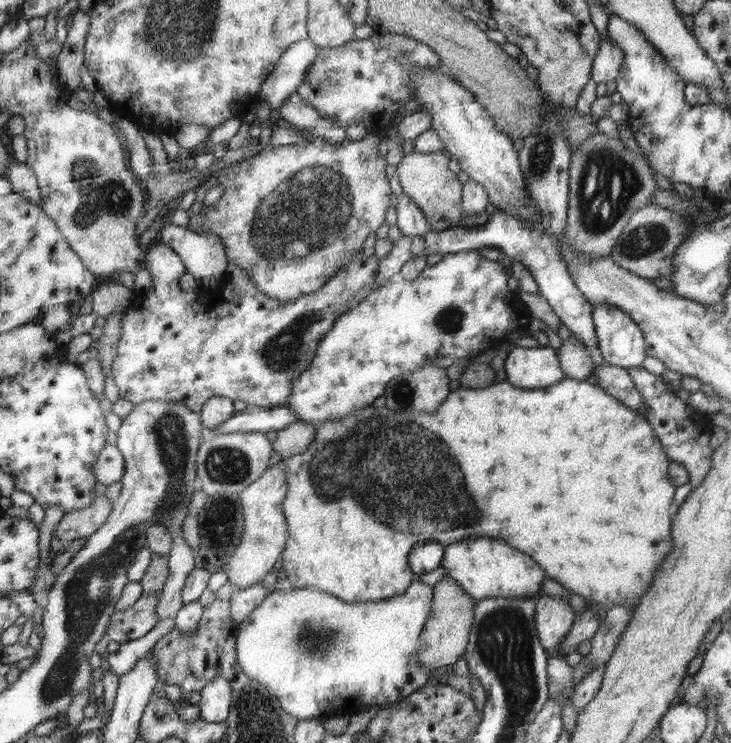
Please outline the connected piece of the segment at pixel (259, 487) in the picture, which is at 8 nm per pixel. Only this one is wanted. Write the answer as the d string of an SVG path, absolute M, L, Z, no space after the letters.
M282 459L278 464L268 467L259 480L239 493L240 511L246 520L244 534L226 561L225 568L228 582L235 590L261 583L267 574L273 572L274 564L283 557L282 552L288 541L288 525L281 508L287 492L286 468Z

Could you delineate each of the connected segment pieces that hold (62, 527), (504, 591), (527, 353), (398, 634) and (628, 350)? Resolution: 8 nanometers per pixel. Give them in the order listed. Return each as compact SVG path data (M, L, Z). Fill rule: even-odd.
M105 494L99 496L91 506L65 513L54 534L66 544L84 537L88 538L108 521L112 510L112 500Z
M490 538L464 540L450 544L443 554L442 568L455 579L464 591L472 594L476 601L484 598L537 598L541 591L546 571L526 554L510 548L506 542Z
M550 345L544 348L514 346L504 361L506 380L522 389L539 389L562 381L563 367Z
M422 581L412 582L407 592L398 597L360 604L346 604L320 590L274 590L239 624L235 644L239 665L248 677L265 686L288 714L299 720L325 719L334 710L340 710L340 700L362 702L369 707L392 705L431 679L419 665L418 642L431 614L434 594L434 586Z
M612 305L594 307L595 331L604 361L612 366L642 367L648 352L643 330L620 308Z

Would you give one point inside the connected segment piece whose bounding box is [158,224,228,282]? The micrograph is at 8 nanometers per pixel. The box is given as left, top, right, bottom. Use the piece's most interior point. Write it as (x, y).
(203, 253)

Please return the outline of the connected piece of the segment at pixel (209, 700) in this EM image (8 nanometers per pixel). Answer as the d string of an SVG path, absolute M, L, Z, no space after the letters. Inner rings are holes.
M215 677L200 691L201 698L198 702L200 720L216 723L225 722L231 716L234 701L233 687L226 678Z

